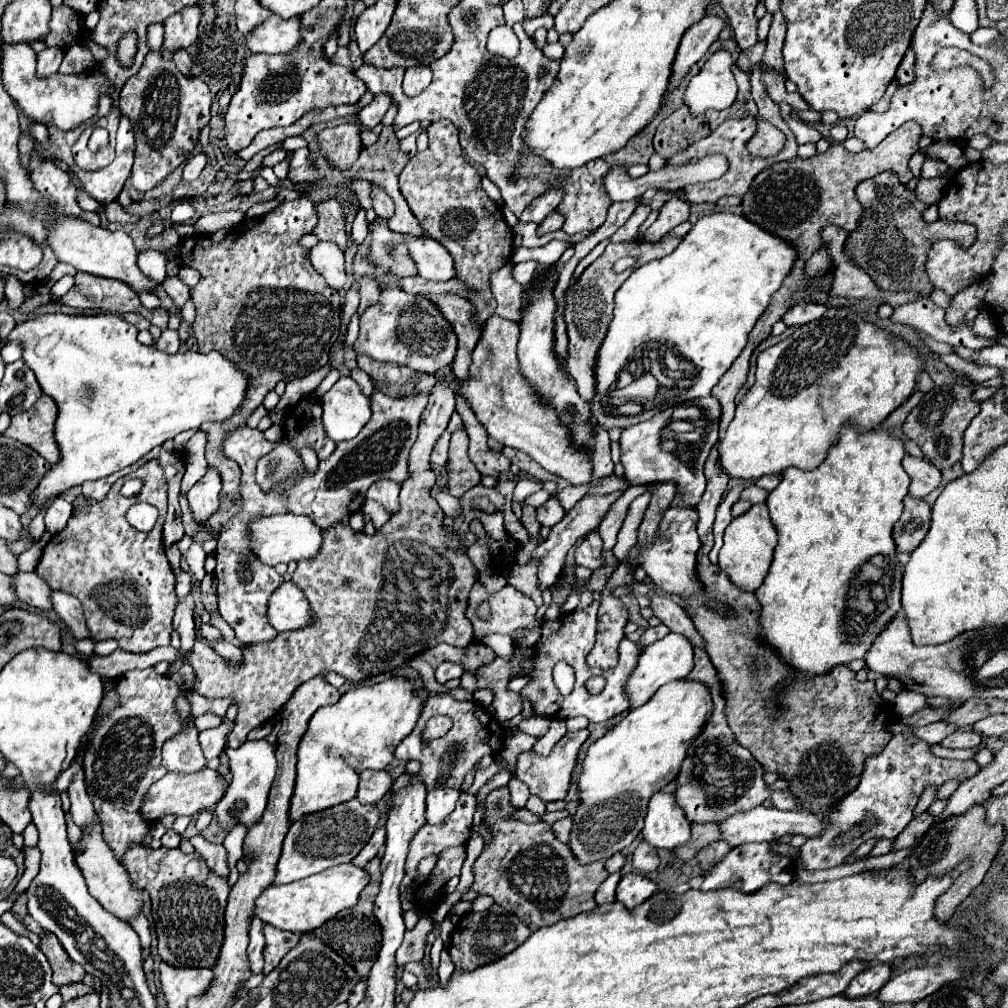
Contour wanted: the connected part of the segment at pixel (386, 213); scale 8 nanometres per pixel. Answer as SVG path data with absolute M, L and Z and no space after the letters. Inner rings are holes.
M374 185L374 189L372 189L372 197L374 197L374 209L376 209L378 217L390 219L394 215L394 203L392 203L392 199L388 199L388 195L382 195L378 185Z

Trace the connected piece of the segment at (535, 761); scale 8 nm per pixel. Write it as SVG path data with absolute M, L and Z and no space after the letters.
M588 729L576 731L572 735L564 735L552 755L542 757L542 755L534 755L534 753L524 753L518 757L518 779L524 781L530 787L530 793L536 793L538 797L542 797L544 801L558 801L558 799L566 799L566 793L570 789L570 781L572 781L572 771L576 767L578 761L578 751L582 747L582 743L590 737Z

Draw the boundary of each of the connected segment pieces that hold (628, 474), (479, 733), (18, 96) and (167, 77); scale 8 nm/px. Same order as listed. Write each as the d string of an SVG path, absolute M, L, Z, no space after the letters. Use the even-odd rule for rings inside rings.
M708 395L704 399L694 399L668 407L656 413L648 421L640 421L626 427L620 437L624 477L630 485L650 485L656 481L674 481L680 487L682 501L686 507L698 509L702 495L706 491L704 461L712 443L716 443L716 423L720 419L720 405L716 397Z
M430 693L424 705L424 715L416 723L416 731L412 731L412 735L408 735L408 739L404 739L400 747L396 747L394 755L396 759L402 761L410 761L410 759L420 761L420 771L416 773L416 779L420 779L428 791L444 789L444 787L452 787L460 791L466 773L472 771L484 755L492 755L492 757L500 755L502 745L504 745L504 729L492 715L486 713L482 705L478 705L476 701L458 701L450 693ZM432 715L448 715L452 719L452 727L444 737L424 741L422 731Z
M26 43L4 45L4 89L16 101L20 111L34 123L46 127L56 127L60 131L72 131L80 127L86 119L92 119L98 113L98 101L102 95L108 95L114 83L102 71L82 71L74 75L52 73L48 77L36 75L36 53Z
M148 51L142 69L120 91L120 111L130 117L136 135L136 159L130 173L132 187L148 191L166 179L196 147L200 129L210 121L212 95L208 85L194 75L184 75L160 51Z

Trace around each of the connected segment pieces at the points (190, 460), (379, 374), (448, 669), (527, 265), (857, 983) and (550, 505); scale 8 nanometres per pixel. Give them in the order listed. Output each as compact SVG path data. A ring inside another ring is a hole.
M194 433L184 449L184 459L186 459L186 473L182 479L182 493L186 493L202 475L204 475L204 447L206 447L206 437L202 433Z
M358 355L358 367L372 377L376 391L382 391L390 397L398 397L400 389L406 383L416 383L416 377L418 377L418 371L414 371L410 367L398 367L392 363L378 363L378 361L368 359L364 355Z
M444 661L436 667L436 681L438 683L446 683L448 679L456 679L460 675L462 675L462 667L452 661Z
M524 261L524 263L516 263L514 267L512 267L512 275L514 275L514 279L520 283L520 285L524 285L524 283L528 283L530 279L532 279L532 275L534 275L534 267L538 267L538 261Z
M874 963L872 967L868 967L866 971L858 973L848 989L846 989L846 997L866 997L866 995L872 995L876 993L892 975L892 967L890 965L882 965L882 963Z
M550 497L544 505L536 509L536 519L542 527L554 527L564 517L564 509L556 497Z

